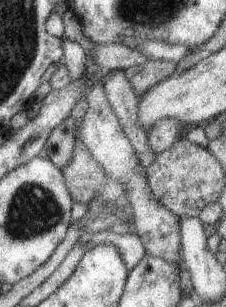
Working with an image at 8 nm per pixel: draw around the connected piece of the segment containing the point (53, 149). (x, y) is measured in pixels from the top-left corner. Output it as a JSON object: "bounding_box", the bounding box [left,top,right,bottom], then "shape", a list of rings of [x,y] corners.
{"bounding_box":[43,116,77,169],"shape":[[[70,116],[62,119],[46,138],[43,156],[47,157],[58,169],[70,161],[70,155],[77,140],[74,123],[75,120]]]}

